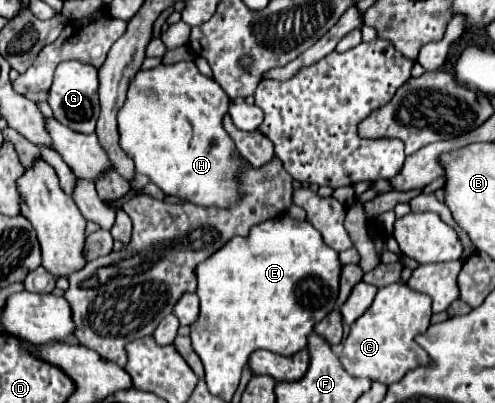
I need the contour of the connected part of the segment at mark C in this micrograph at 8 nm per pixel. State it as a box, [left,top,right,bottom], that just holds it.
[339,283,431,385]

